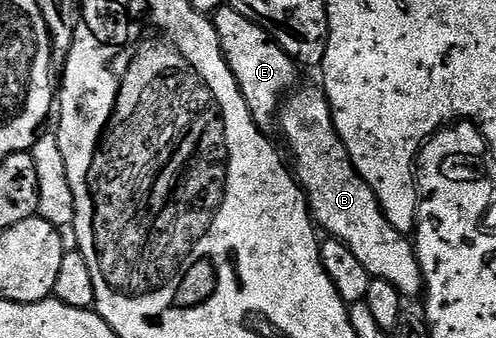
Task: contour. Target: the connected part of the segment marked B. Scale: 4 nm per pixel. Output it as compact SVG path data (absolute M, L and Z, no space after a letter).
M319 86L302 87L293 90L283 100L278 112L278 127L284 130L284 139L292 150L292 159L296 162L294 175L300 184L300 190L304 192L304 198L308 200L308 209L312 213L313 220L323 230L325 227L331 238L342 240L346 249L350 249L350 253L354 253L354 257L358 257L358 261L366 265L373 279L390 281L390 285L394 285L394 289L398 289L401 296L419 296L424 290L424 278L413 240L390 225L370 185L366 185L366 181L362 181L362 177L354 169L350 161L350 153L332 120L332 107L328 104L328 98L323 90Z

